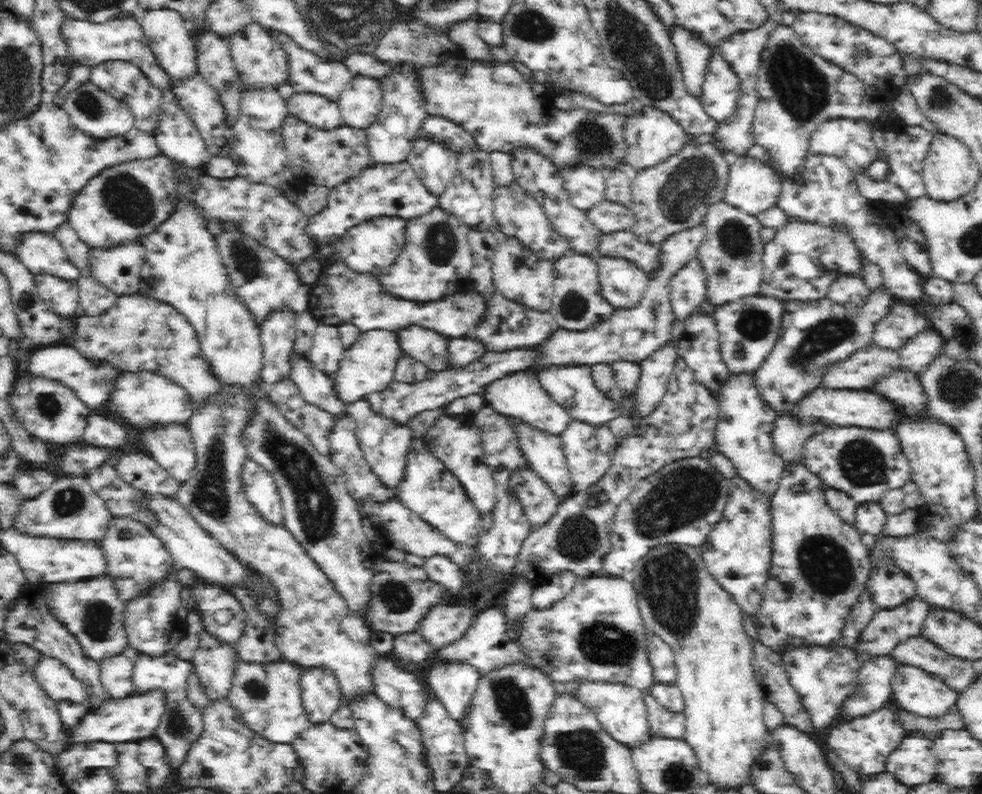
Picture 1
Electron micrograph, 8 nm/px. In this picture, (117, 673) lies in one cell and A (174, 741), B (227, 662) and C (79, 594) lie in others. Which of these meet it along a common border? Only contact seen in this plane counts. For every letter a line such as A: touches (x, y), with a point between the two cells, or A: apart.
A: touches (132, 672)
B: apart
C: touches (113, 655)

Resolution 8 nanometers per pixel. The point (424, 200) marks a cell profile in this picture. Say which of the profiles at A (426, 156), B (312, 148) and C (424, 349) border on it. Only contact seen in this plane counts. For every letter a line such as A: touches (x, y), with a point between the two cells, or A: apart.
A: touches (420, 179)
B: touches (351, 177)
C: apart

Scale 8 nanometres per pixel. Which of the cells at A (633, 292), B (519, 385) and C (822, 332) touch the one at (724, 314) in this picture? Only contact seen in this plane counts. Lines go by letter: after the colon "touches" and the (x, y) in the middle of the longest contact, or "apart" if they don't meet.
A: apart
B: apart
C: touches (776, 338)

